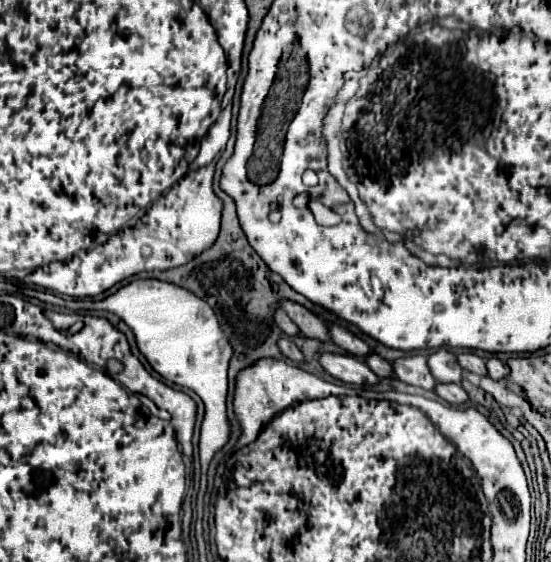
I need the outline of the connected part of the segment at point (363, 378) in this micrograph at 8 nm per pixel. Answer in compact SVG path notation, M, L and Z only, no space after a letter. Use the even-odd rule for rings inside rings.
M321 352L319 354L319 364L337 380L343 380L347 384L357 384L357 386L369 386L377 384L377 376L371 372L371 368L361 360L351 354L331 354L331 352Z

